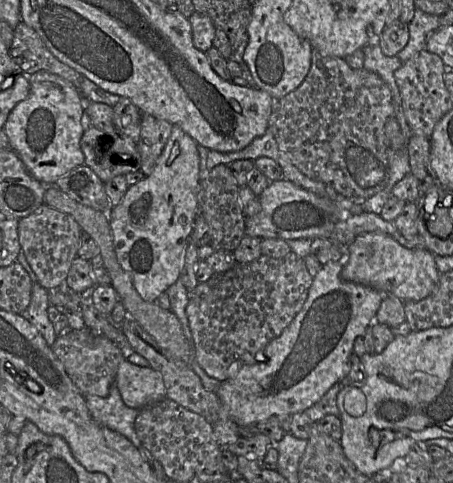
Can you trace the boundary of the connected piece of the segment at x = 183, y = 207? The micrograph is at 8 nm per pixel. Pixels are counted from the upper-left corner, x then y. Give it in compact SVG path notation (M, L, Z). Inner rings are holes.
M173 125L152 172L129 186L122 200L107 212L118 261L147 302L155 302L181 275L201 189L197 146L187 133Z

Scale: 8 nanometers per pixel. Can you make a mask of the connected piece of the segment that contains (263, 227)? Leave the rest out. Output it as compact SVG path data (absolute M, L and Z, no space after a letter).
M288 180L270 182L258 196L261 209L258 214L245 219L245 234L252 237L279 238L284 240L330 237L335 224L363 212L381 214L383 199L388 194L377 194L369 199L347 198L338 194L336 200L320 197Z

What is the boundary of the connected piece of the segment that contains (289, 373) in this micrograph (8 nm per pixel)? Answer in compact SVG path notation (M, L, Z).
M343 261L323 265L314 276L308 297L292 322L266 345L262 353L256 355L257 362L243 366L234 377L221 382L216 394L222 410L212 425L215 440L221 447L234 443L243 426L256 425L270 417L304 412L348 373L348 360L353 353L354 341L375 321L384 296L369 286L343 280L340 275L342 268Z

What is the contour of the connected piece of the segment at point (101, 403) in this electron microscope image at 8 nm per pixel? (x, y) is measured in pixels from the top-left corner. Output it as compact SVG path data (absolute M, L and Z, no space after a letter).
M116 383L111 385L106 397L86 395L85 399L92 418L98 424L123 435L137 448L142 447L135 429L140 409L130 408L124 403Z

